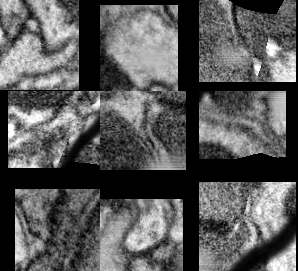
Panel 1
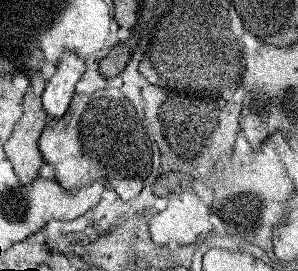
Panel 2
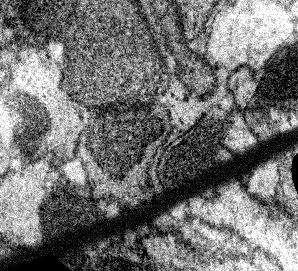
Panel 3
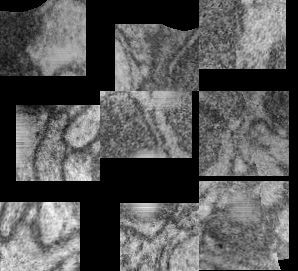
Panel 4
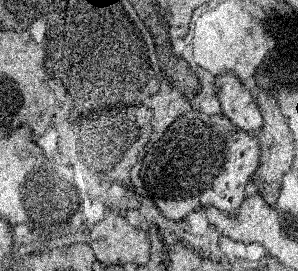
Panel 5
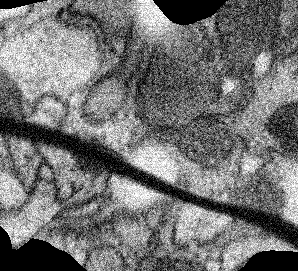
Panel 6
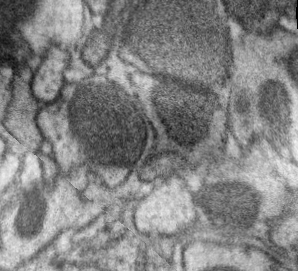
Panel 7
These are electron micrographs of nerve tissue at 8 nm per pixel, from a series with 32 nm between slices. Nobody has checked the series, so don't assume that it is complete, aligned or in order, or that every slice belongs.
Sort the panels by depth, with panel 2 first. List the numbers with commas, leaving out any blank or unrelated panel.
2, 7, 4, 5, 1, 3, 6

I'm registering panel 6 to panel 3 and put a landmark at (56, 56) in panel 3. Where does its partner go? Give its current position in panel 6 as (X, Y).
(261, 67)

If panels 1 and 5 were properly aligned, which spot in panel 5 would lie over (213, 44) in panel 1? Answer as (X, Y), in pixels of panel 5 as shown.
(89, 38)

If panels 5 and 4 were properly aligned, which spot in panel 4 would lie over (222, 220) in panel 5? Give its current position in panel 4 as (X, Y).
(59, 254)

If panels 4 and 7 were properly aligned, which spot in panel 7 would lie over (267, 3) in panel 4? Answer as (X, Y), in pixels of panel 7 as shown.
(253, 46)

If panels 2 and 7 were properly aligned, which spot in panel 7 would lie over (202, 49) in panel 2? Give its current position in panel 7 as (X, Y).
(187, 37)

